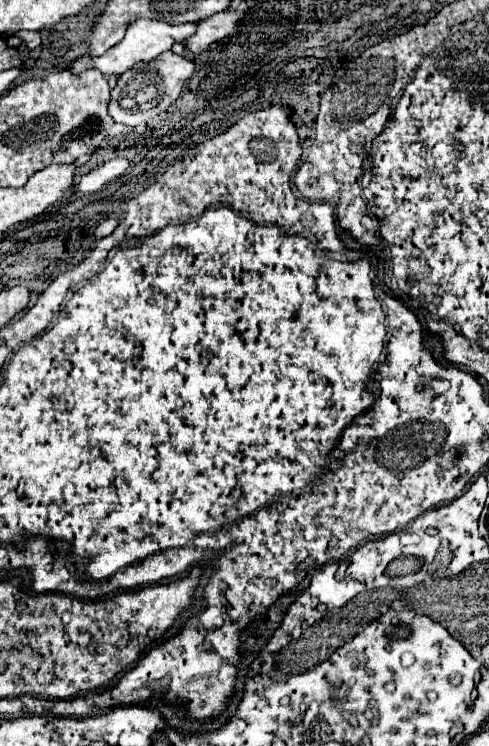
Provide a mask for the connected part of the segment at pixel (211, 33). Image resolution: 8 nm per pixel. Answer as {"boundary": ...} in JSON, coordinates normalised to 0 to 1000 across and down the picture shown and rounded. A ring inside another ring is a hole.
{"boundary":[[[481,12],[452,15],[444,20],[431,20],[427,25],[411,28],[399,47],[378,52],[382,71],[407,71],[423,60],[452,55],[456,50],[464,50],[481,39],[485,28],[489,28],[489,15],[481,15]]]}

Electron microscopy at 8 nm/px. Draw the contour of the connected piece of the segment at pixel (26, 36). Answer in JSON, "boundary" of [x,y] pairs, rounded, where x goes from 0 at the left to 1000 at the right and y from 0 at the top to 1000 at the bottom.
{"boundary":[[[43,40],[31,47],[51,55],[51,59],[61,67],[80,62],[86,56],[86,48],[80,42]]]}

